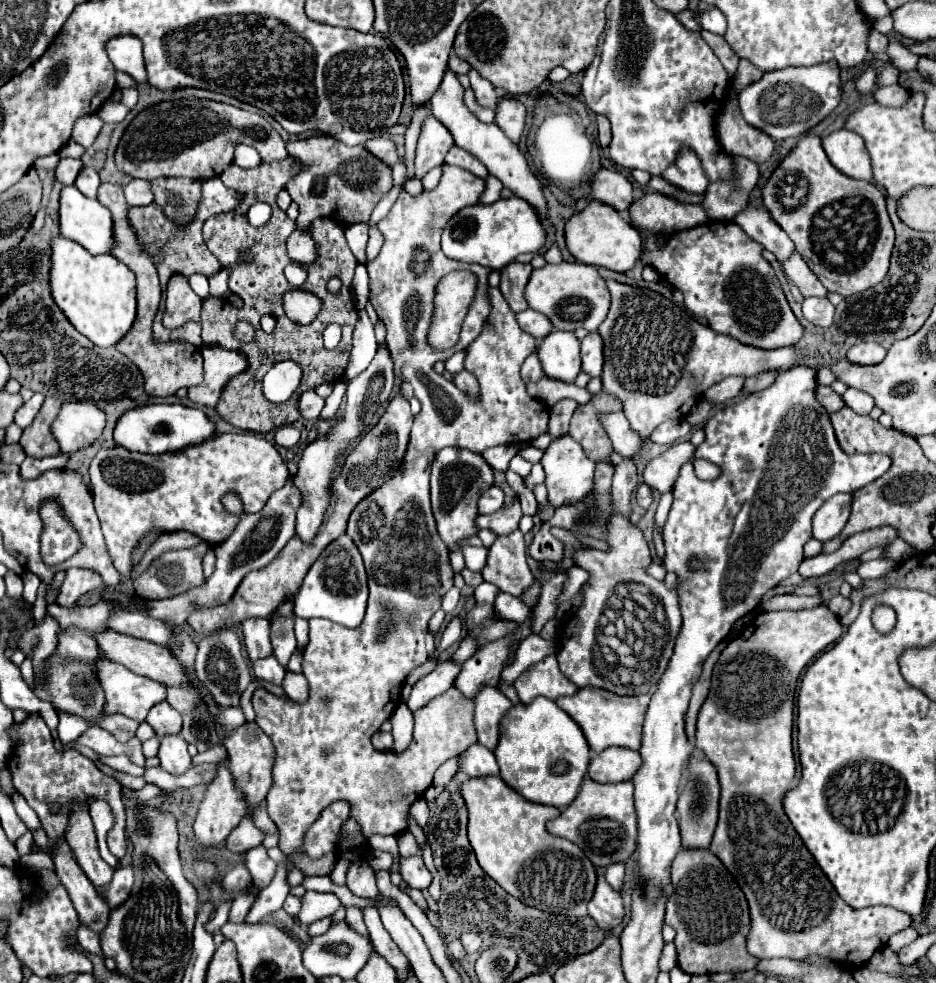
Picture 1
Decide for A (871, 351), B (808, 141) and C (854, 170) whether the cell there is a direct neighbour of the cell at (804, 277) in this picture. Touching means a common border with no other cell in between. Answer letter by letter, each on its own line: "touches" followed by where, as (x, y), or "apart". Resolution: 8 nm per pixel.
A: apart
B: touches (811, 269)
C: apart

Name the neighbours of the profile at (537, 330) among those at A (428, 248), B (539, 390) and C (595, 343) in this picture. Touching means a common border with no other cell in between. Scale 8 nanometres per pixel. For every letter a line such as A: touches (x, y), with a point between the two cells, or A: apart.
A: touches (523, 329)
B: apart
C: apart

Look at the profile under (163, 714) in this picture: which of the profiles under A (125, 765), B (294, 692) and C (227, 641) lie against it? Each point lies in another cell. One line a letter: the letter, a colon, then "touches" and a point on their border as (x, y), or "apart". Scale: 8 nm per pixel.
A: apart
B: apart
C: apart

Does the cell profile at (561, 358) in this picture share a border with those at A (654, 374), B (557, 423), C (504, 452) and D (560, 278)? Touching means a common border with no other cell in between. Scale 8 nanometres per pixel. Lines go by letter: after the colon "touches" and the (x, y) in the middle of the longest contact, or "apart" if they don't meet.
A: apart
B: apart
C: apart
D: touches (564, 330)

